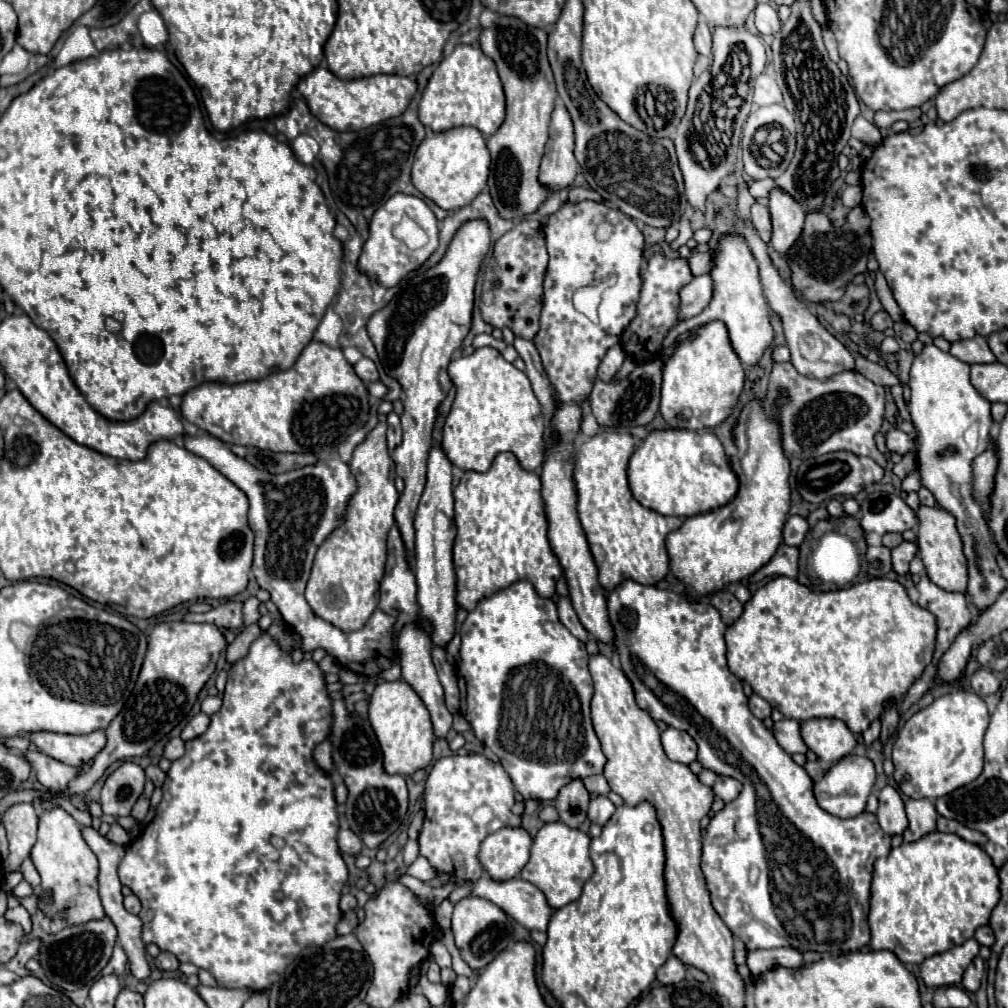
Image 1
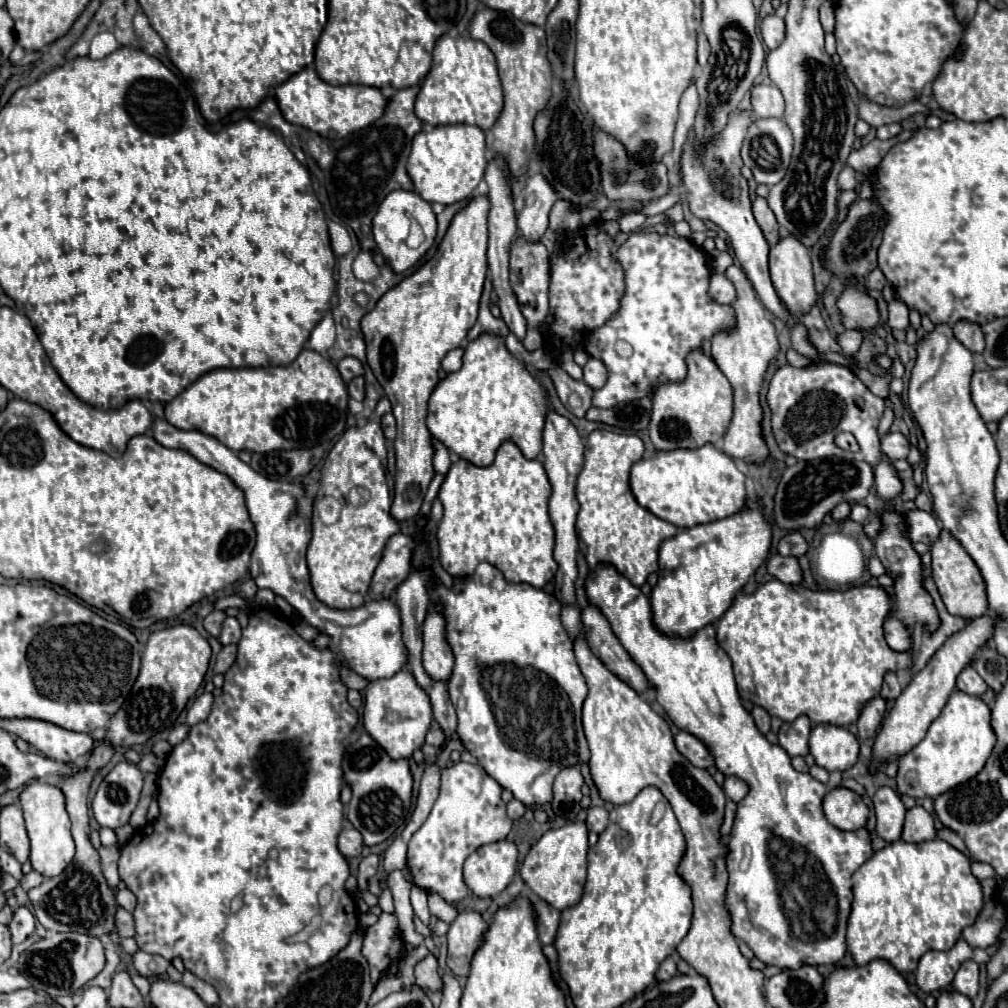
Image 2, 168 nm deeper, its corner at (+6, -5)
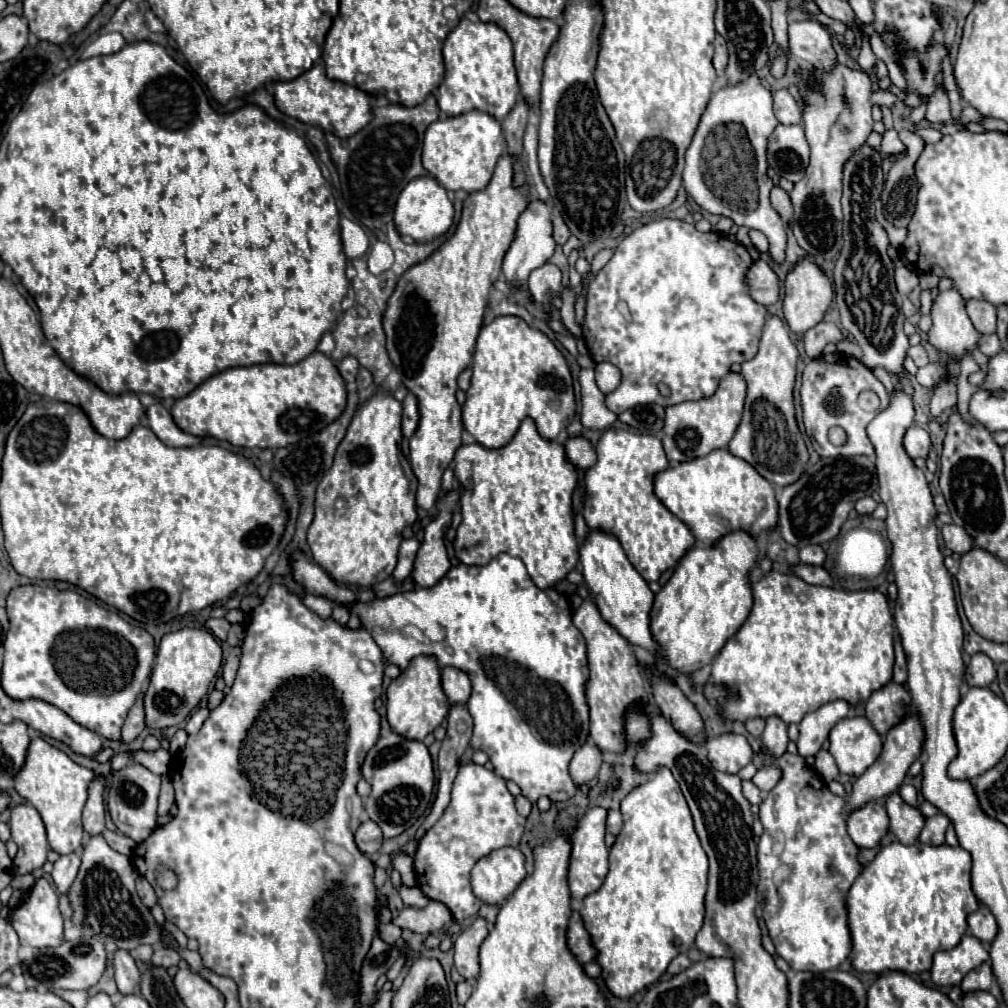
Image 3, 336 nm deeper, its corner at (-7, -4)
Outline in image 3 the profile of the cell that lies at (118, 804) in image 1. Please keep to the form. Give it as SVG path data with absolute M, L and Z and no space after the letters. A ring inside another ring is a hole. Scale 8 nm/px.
M130 764L130 766L122 768L118 772L118 778L120 778L120 782L116 784L116 780L114 780L110 786L110 792L108 792L108 812L112 816L112 822L124 836L132 838L134 842L142 842L156 828L160 778L156 774L152 774L148 768L144 768L142 764Z

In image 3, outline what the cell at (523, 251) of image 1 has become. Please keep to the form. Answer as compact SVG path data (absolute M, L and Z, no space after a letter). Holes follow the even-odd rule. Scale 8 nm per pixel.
M546 262L540 268L536 268L534 272L530 272L528 290L534 296L534 300L542 302L542 304L550 304L562 290L560 276L562 276L560 268L550 262Z

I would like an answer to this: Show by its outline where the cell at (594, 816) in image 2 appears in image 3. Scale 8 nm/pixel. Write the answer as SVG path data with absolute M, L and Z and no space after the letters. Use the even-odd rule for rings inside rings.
M608 810L608 818L606 818L606 830L610 834L618 834L622 828L622 814L618 810Z

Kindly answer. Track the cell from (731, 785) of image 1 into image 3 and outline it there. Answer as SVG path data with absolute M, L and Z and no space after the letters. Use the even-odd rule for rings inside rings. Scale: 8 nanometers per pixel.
M764 766L764 768L760 768L760 770L756 772L756 776L752 778L752 782L760 788L762 794L770 792L770 790L778 784L778 780L780 780L780 772L778 772L778 768L774 768L774 766Z

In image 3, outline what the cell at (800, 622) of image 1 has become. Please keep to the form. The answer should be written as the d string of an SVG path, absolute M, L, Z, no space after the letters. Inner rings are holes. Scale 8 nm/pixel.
M774 570L754 582L752 592L752 612L712 662L712 672L704 688L706 698L716 700L726 718L748 720L774 714L786 724L798 724L806 712L834 700L844 700L856 708L858 704L864 704L872 692L884 688L892 680L894 618L882 592L846 592L830 586L812 586L794 574L780 574ZM726 690L736 692L738 698L726 696Z

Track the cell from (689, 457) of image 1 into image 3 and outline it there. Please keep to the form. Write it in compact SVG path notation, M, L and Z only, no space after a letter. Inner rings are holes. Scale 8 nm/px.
M726 448L658 472L654 476L654 494L706 546L732 530L744 528L758 536L760 530L772 530L778 524L774 486L746 460L730 454Z

